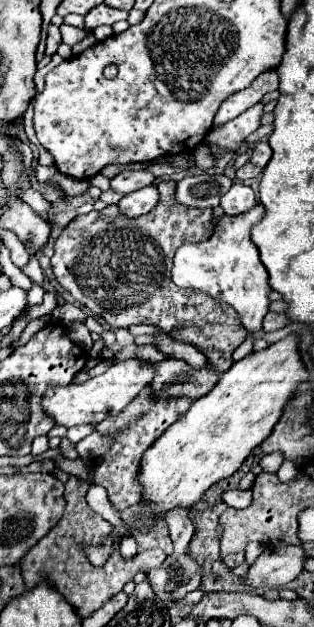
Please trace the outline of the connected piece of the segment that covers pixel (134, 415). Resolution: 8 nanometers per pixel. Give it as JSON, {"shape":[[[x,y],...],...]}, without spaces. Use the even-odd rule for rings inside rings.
{"shape":[[[145,388],[125,410],[123,414],[117,414],[115,418],[107,418],[97,424],[97,430],[101,434],[117,434],[115,444],[107,454],[97,458],[93,464],[95,470],[95,482],[107,488],[109,500],[117,510],[125,510],[127,506],[139,504],[141,500],[141,488],[139,486],[139,466],[145,450],[173,424],[177,422],[189,408],[187,398],[173,398],[169,402],[151,402],[151,388]]]}

